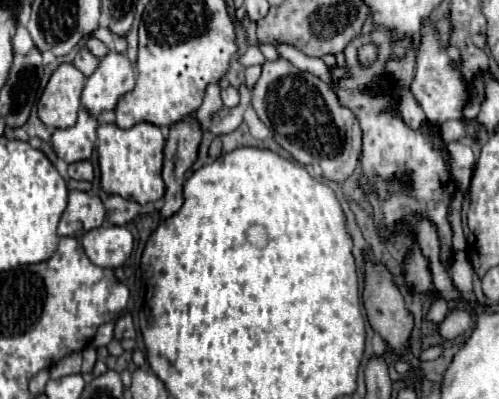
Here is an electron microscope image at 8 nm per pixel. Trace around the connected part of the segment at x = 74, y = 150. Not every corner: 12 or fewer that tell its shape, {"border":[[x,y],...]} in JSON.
{"border":[[82,107],[76,125],[56,129],[52,147],[66,163],[90,159],[96,117]]}

